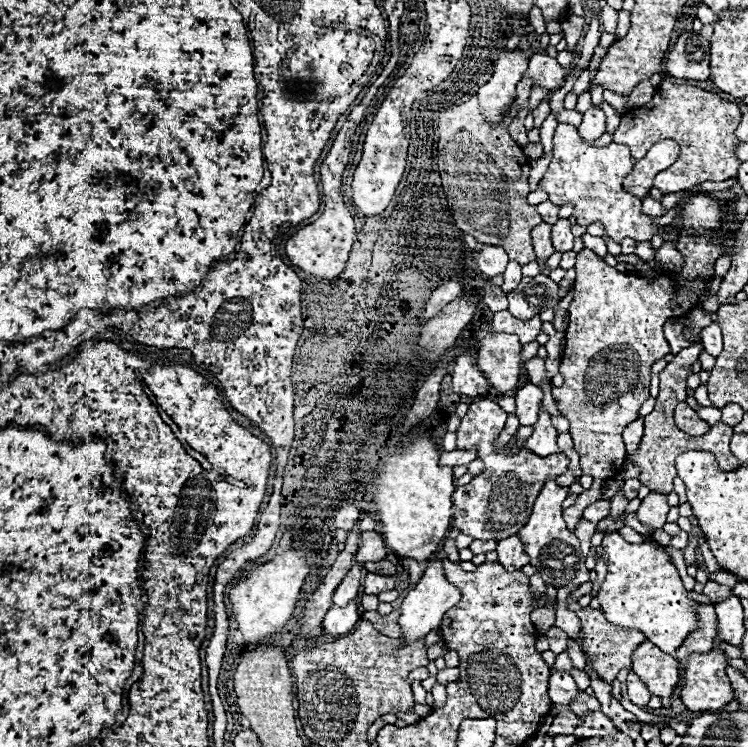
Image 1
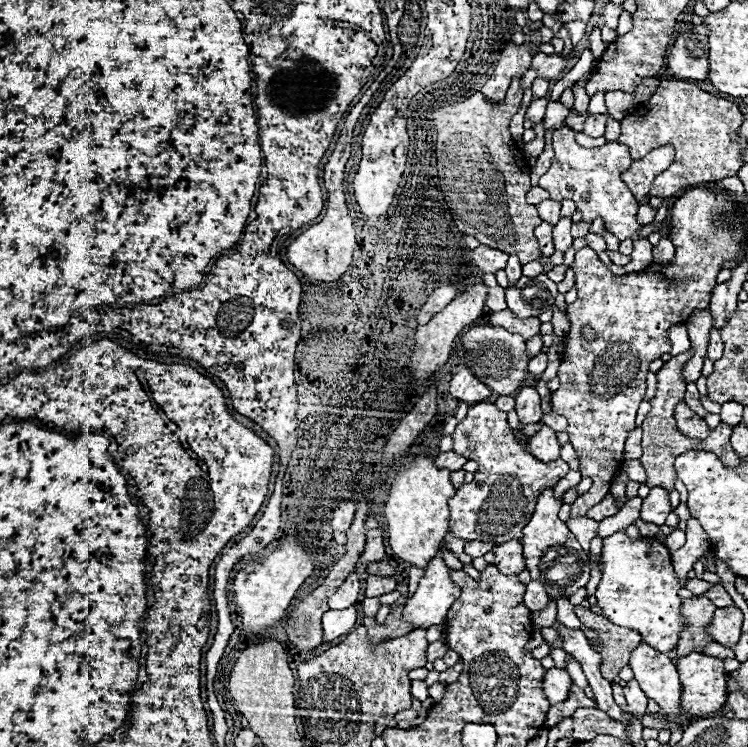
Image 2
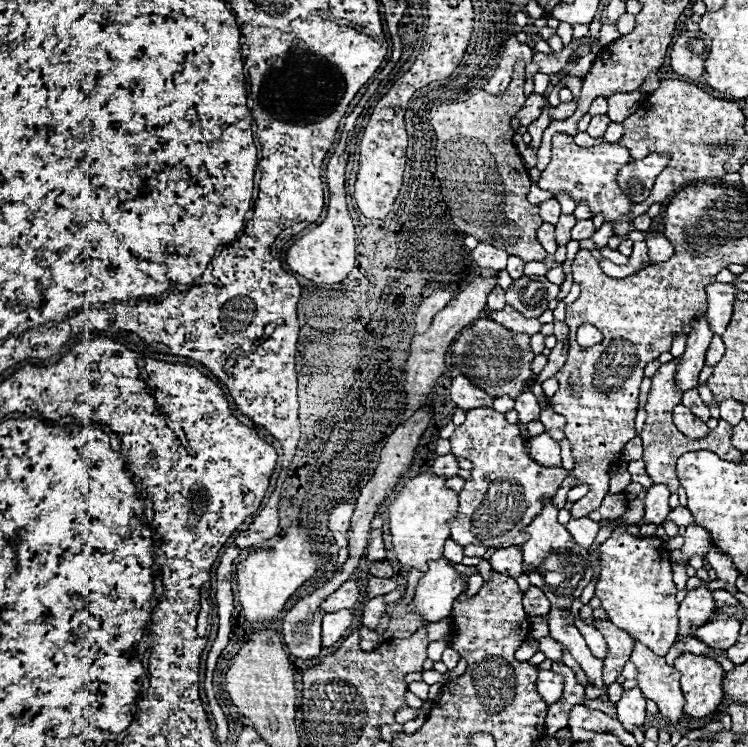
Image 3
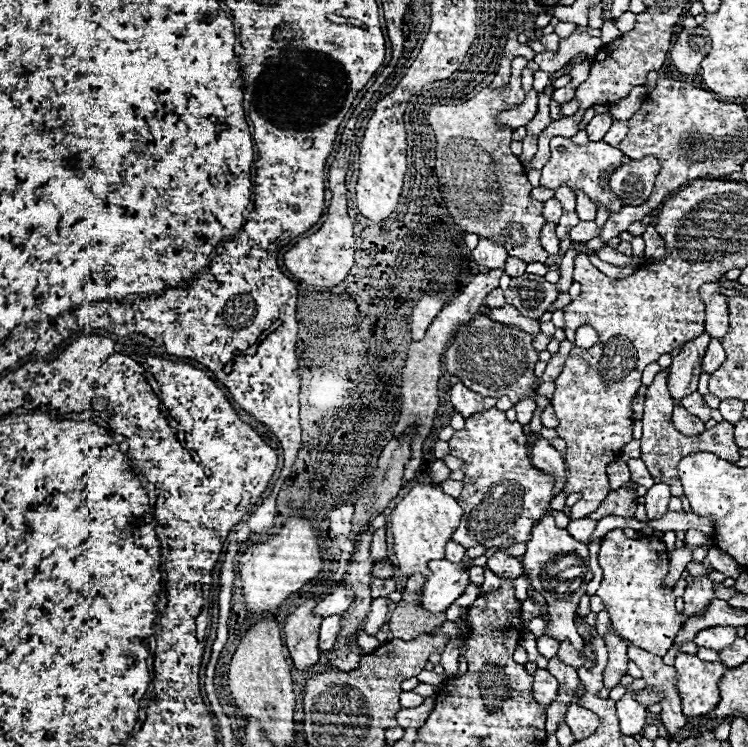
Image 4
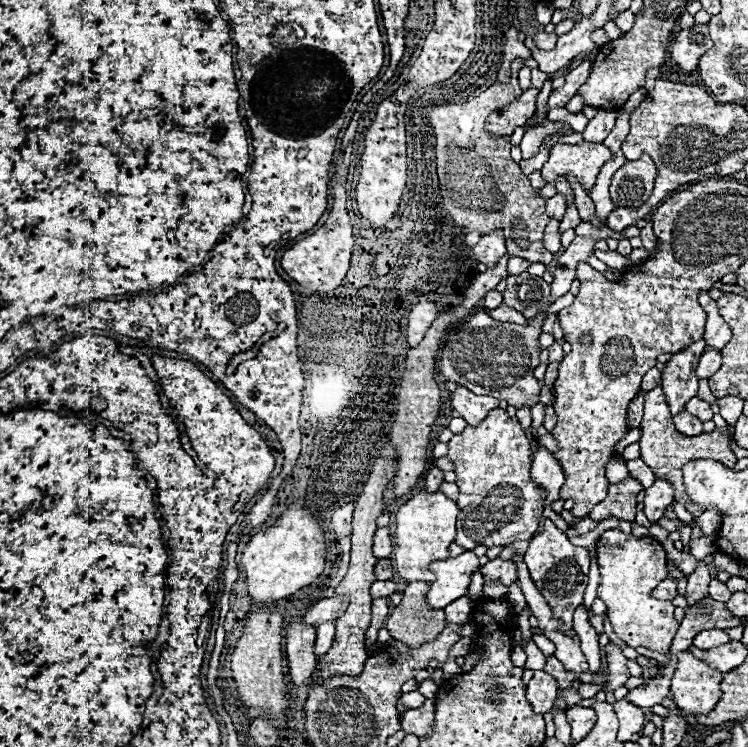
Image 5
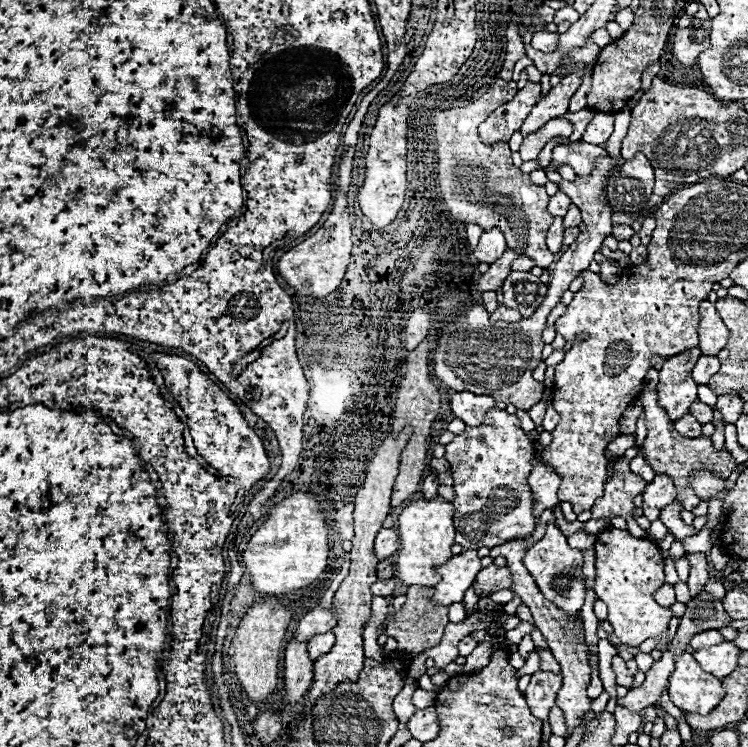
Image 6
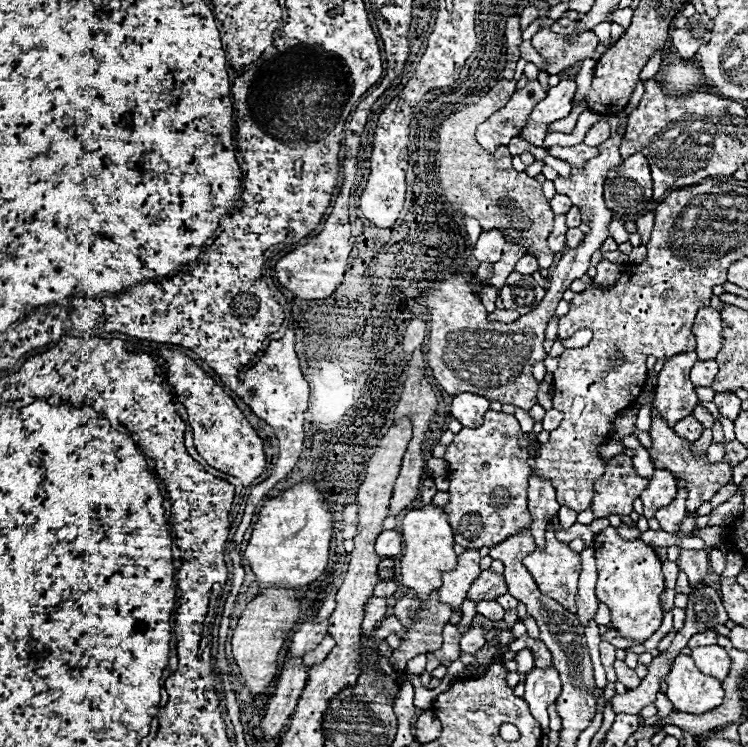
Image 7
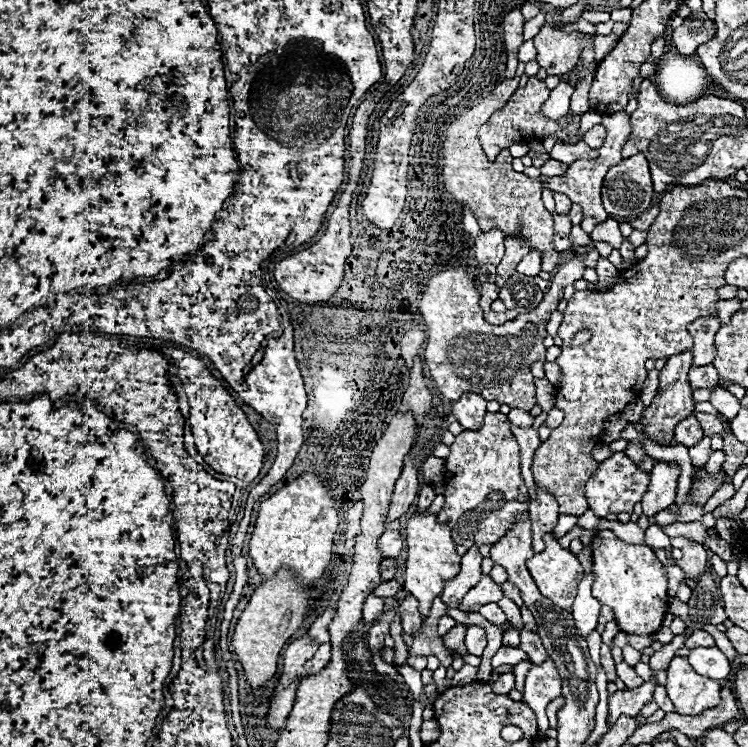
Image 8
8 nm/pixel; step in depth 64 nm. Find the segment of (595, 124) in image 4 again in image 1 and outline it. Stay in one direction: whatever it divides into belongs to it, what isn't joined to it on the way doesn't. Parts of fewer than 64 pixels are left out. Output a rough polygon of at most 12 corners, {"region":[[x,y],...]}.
{"region":[[584,112],[578,132],[598,140],[606,132],[604,112]]}

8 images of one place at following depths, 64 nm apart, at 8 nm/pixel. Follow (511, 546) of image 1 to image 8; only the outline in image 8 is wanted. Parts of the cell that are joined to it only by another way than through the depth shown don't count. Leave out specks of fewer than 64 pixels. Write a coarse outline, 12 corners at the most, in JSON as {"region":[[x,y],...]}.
{"region":[[484,576],[458,604],[466,614],[502,598],[500,584]]}

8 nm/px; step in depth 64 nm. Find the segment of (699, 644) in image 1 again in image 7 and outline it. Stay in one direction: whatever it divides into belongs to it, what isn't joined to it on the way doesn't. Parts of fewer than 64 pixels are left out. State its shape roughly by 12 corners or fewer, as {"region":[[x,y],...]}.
{"region":[[680,548],[676,564],[686,572],[690,586],[708,572],[708,552]]}

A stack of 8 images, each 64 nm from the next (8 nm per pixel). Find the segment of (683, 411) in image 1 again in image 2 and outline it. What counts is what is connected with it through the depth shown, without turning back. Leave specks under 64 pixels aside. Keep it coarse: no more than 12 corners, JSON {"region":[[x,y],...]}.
{"region":[[684,402],[676,406],[676,424],[690,438],[706,438],[710,428]]}

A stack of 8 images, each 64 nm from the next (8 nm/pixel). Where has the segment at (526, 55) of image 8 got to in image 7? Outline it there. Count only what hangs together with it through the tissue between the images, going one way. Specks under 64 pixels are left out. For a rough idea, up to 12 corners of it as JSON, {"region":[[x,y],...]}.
{"region":[[522,42],[520,56],[534,62],[540,70],[546,70],[542,56],[530,42]]}

